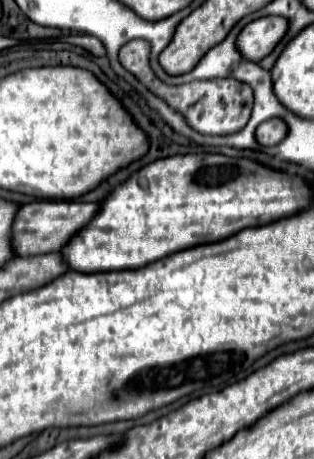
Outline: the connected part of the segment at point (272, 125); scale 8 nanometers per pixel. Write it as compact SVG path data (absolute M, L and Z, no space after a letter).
M269 119L265 123L261 123L255 131L257 143L263 147L273 147L277 143L281 143L287 135L287 125L281 119Z

